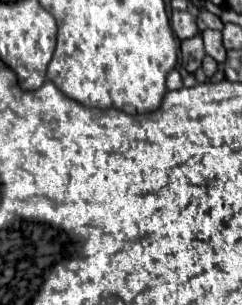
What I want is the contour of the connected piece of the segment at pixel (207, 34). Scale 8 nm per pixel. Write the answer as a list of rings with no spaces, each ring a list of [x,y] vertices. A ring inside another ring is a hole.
[[[206,29],[200,33],[202,39],[204,39],[204,49],[206,53],[216,59],[216,61],[224,61],[226,59],[226,49],[222,47],[222,33],[220,31],[214,31],[214,29]]]

